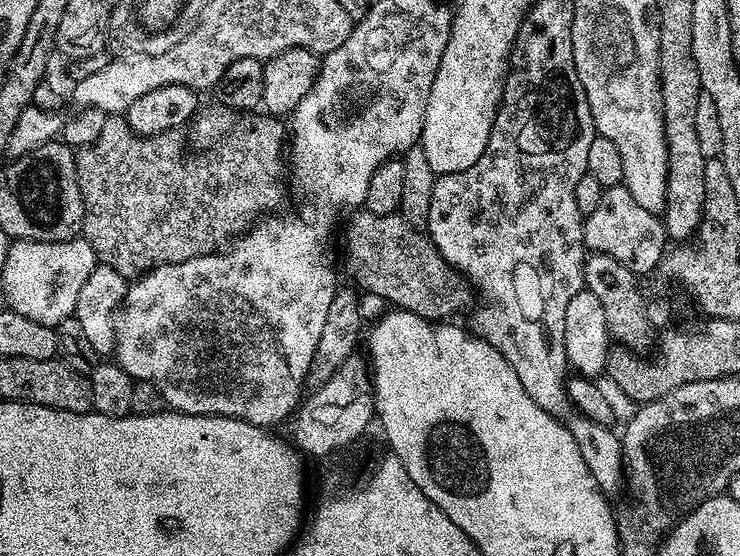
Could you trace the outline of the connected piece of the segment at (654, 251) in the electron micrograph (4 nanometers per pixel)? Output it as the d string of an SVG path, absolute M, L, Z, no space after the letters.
M623 184L605 188L602 202L598 202L594 214L583 217L583 221L584 246L589 253L610 254L610 258L618 258L626 270L637 274L652 272L655 268L657 271L661 267L670 244L663 219L657 213L644 209Z

